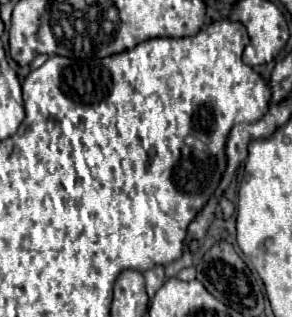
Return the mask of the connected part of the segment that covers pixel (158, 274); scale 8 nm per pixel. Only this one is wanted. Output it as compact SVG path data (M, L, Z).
M154 266L154 268L150 268L150 270L146 270L144 272L144 278L146 278L146 290L148 290L148 296L150 298L154 298L154 294L156 294L156 290L164 284L164 268L162 266Z

